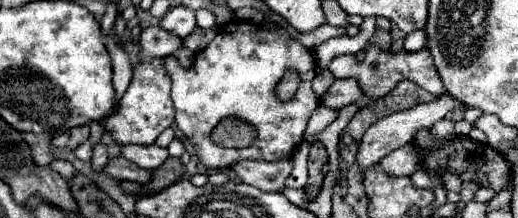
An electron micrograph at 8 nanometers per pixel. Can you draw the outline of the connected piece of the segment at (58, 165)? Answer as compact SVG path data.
M61 158L53 160L53 162L51 162L51 168L53 168L53 170L57 170L57 172L59 172L63 178L67 178L67 180L71 180L71 178L73 178L73 174L75 174L73 164L71 164L71 162L67 162L67 160L61 160Z

